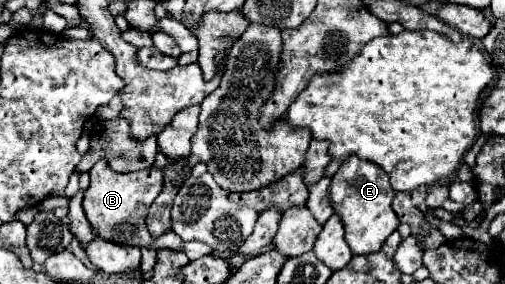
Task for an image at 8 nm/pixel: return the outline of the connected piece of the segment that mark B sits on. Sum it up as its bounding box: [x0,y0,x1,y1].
[84,159,212,259]

